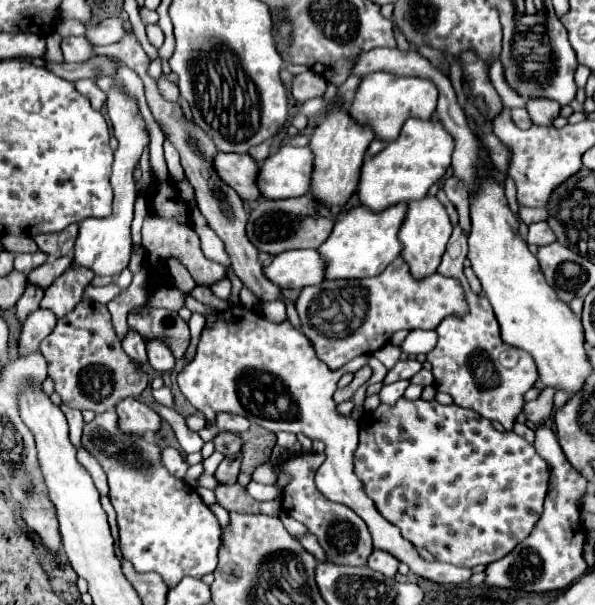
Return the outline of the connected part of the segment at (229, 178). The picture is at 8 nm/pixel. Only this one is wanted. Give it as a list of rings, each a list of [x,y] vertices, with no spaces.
[[[220,152],[214,158],[214,168],[220,178],[232,186],[238,196],[246,202],[254,202],[260,198],[260,190],[256,186],[258,162],[250,154],[224,154]]]

